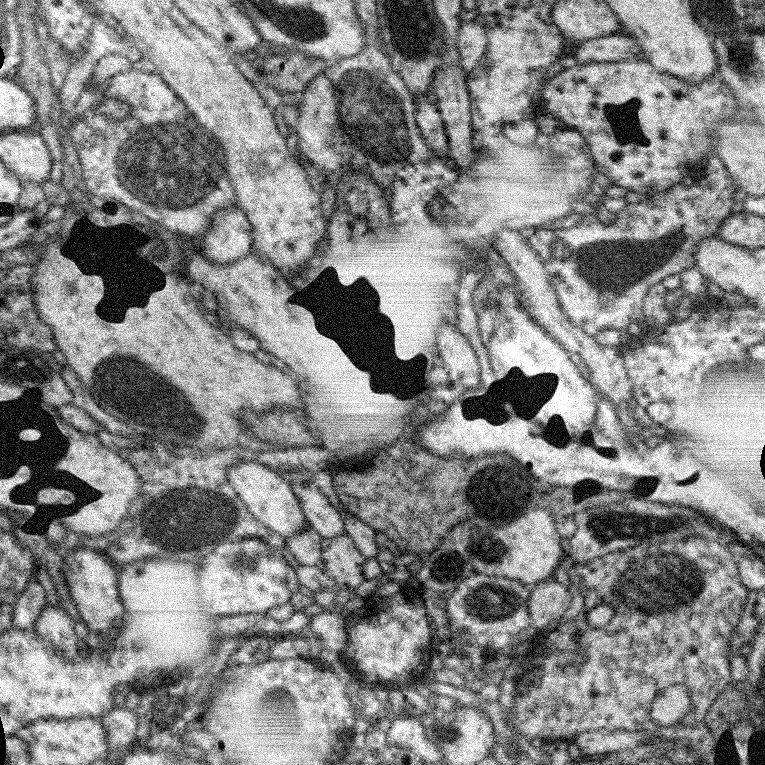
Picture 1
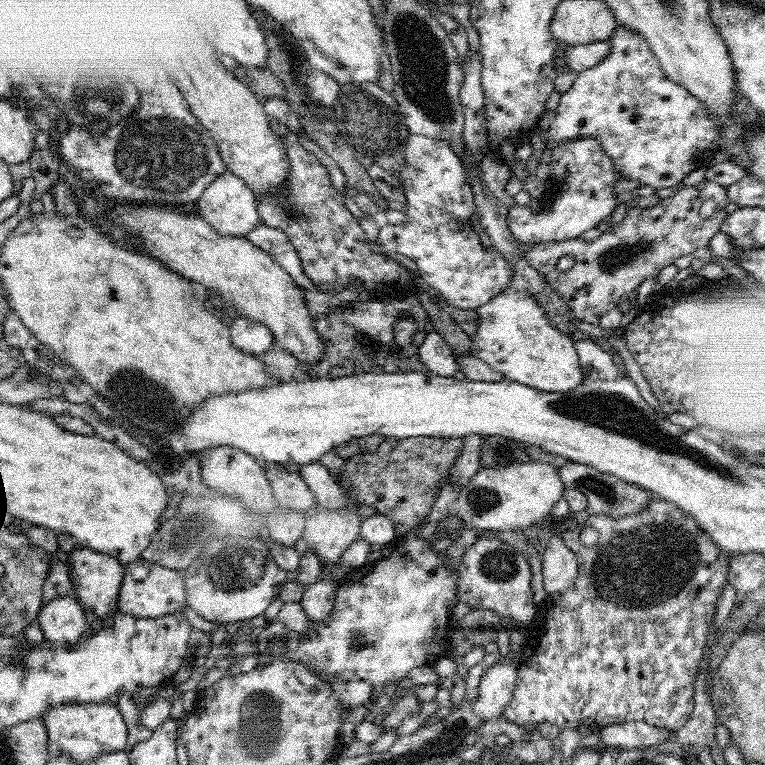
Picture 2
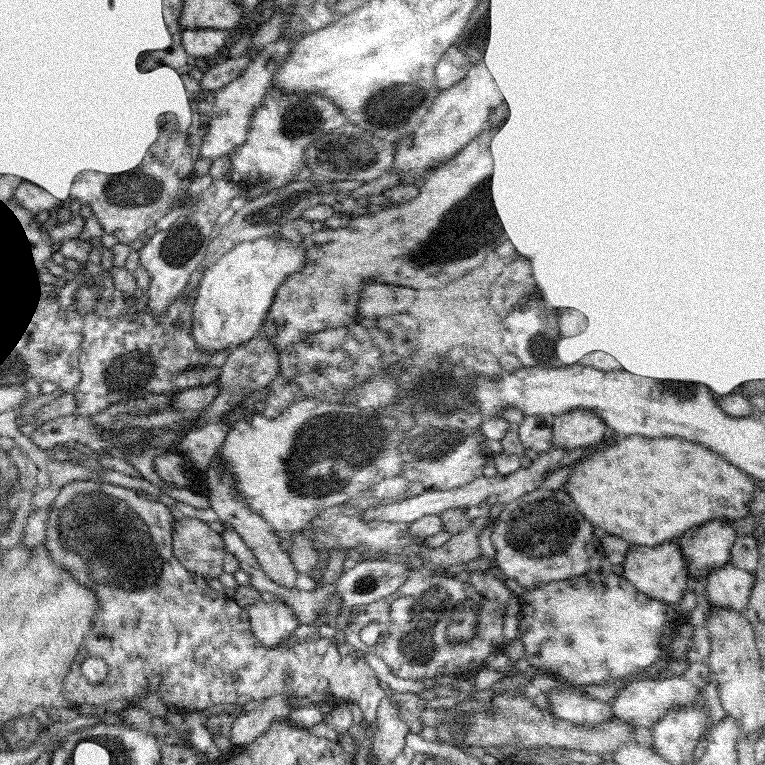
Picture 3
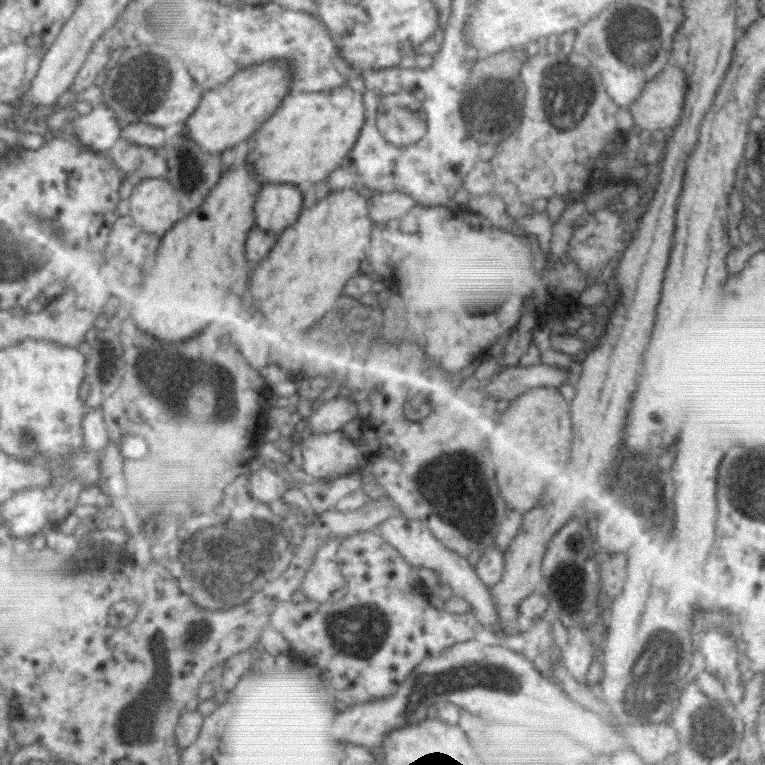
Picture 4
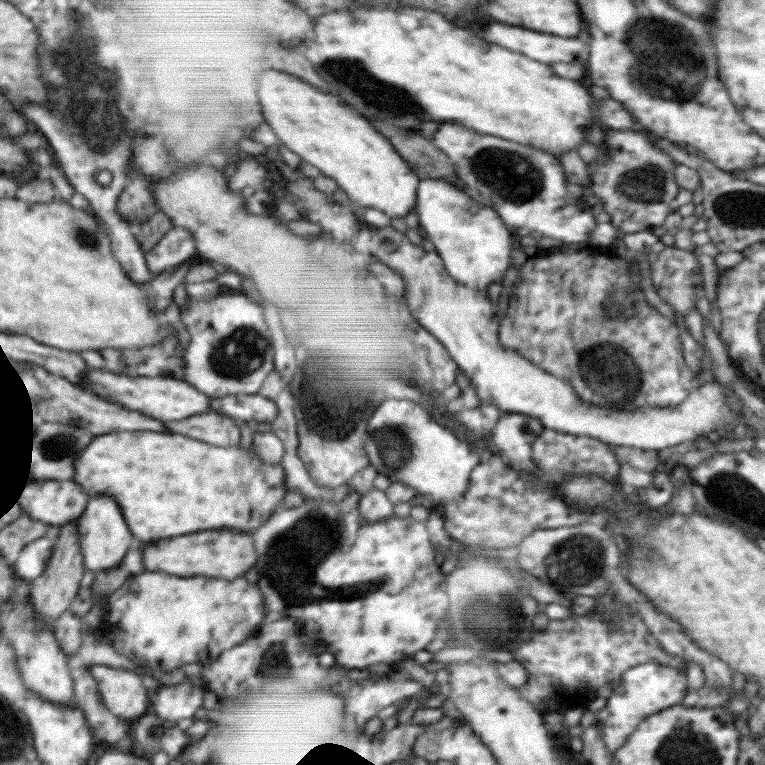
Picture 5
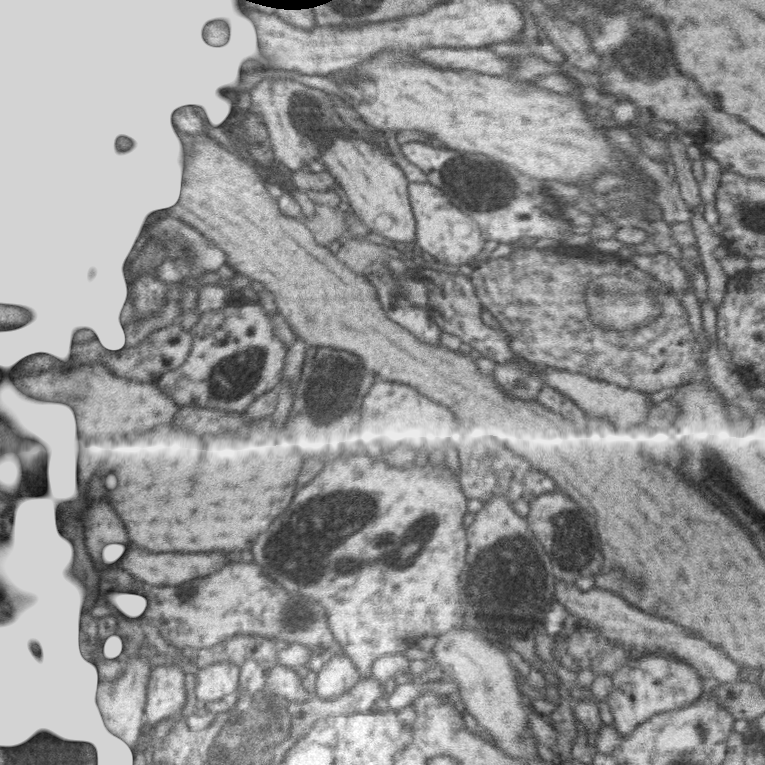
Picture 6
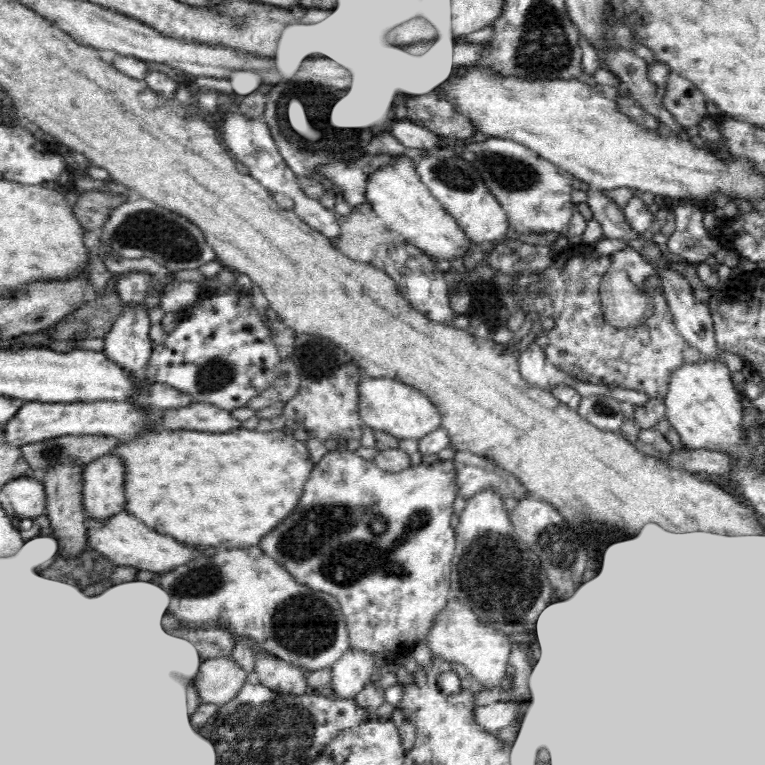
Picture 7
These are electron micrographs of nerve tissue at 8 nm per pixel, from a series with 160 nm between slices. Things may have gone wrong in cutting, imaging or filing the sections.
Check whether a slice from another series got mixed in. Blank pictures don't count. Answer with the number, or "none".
4

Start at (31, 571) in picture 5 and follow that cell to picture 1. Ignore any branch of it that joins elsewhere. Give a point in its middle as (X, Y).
(56, 626)

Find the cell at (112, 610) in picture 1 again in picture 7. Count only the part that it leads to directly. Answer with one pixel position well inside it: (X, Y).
(26, 498)

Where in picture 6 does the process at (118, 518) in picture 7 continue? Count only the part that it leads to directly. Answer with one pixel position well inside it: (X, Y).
(166, 569)

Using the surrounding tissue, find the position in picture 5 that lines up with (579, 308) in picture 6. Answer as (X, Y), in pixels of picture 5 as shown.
(584, 311)

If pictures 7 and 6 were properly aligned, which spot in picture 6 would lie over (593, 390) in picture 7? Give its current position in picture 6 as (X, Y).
(582, 381)

